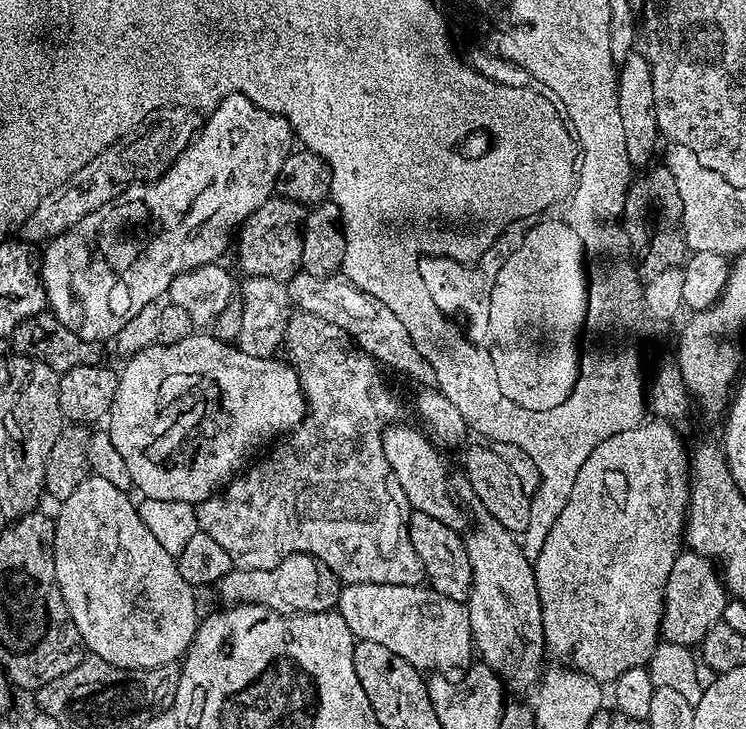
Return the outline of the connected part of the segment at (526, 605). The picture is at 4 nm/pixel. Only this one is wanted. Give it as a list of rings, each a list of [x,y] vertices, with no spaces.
[[[453,475],[450,491],[470,513],[471,524],[473,520],[472,533],[464,536],[464,545],[472,571],[466,607],[475,651],[511,691],[512,688],[516,692],[535,689],[545,667],[546,645],[533,565],[522,554],[520,541],[514,533],[506,530],[506,526],[482,506],[465,476]]]

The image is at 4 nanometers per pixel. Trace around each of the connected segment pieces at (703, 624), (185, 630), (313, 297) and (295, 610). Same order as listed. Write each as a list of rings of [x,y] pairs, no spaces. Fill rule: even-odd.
[[[691,550],[681,551],[664,587],[664,613],[660,619],[663,639],[687,646],[699,645],[710,626],[723,621],[729,598],[721,573],[713,561]]]
[[[89,475],[70,498],[63,500],[60,513],[54,516],[54,570],[66,610],[91,655],[119,668],[157,668],[177,663],[187,652],[198,623],[196,596],[193,585],[178,574],[176,557],[162,550],[158,538],[142,522],[137,501],[128,495],[106,478]]]
[[[303,270],[289,277],[285,288],[291,305],[299,311],[309,312],[318,318],[326,318],[326,322],[334,322],[338,330],[350,336],[363,352],[368,353],[385,369],[393,368],[394,371],[417,380],[420,386],[433,383],[432,367],[416,349],[406,326],[402,326],[402,322],[398,322],[398,318],[391,310],[383,302],[378,302],[378,298],[374,298],[374,294],[366,294],[366,290],[358,290],[358,286],[354,286],[354,282],[350,282],[342,274],[319,276]]]
[[[295,552],[284,557],[274,568],[254,570],[233,567],[220,579],[218,591],[225,605],[253,604],[266,606],[281,616],[296,616],[300,612],[331,612],[339,605],[342,581],[330,566],[312,556]]]

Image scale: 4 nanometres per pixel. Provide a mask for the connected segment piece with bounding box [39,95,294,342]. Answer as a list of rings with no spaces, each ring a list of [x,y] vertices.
[[[234,95],[222,98],[222,102],[207,113],[199,132],[192,137],[186,150],[182,150],[182,154],[178,154],[178,158],[159,178],[142,184],[130,185],[125,192],[118,194],[110,202],[106,202],[106,206],[94,210],[94,214],[86,214],[86,218],[82,218],[82,222],[70,226],[70,230],[47,241],[46,247],[43,249],[45,252],[42,252],[39,257],[40,281],[44,284],[44,293],[52,315],[58,318],[58,322],[62,322],[62,326],[66,326],[66,330],[74,330],[74,334],[78,334],[78,338],[97,342],[111,341],[118,334],[118,330],[122,330],[122,326],[130,318],[134,318],[134,314],[138,314],[138,310],[142,310],[142,306],[157,303],[161,299],[159,296],[163,297],[167,293],[168,287],[176,275],[192,271],[203,264],[217,263],[221,259],[219,256],[227,248],[229,251],[230,241],[245,218],[254,214],[254,210],[258,210],[258,206],[262,206],[262,202],[266,202],[274,195],[278,170],[282,170],[282,162],[286,162],[286,158],[293,148],[294,133],[290,124],[286,122],[286,118],[282,118],[270,110],[262,110],[262,106],[250,102],[250,98],[245,96]]]

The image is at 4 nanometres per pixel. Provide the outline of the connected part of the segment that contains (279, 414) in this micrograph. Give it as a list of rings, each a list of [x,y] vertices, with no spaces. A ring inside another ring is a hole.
[[[193,334],[182,342],[174,342],[173,344],[155,343],[151,348],[127,357],[125,364],[128,365],[124,369],[121,367],[118,372],[114,402],[106,417],[106,431],[110,434],[118,454],[122,454],[122,462],[126,462],[126,470],[130,470],[132,488],[135,491],[140,491],[141,497],[162,498],[162,502],[186,502],[195,506],[203,500],[209,500],[211,496],[215,496],[261,449],[296,428],[306,411],[304,391],[300,385],[300,376],[295,368],[291,363],[281,360],[270,356],[254,358],[254,354],[246,354],[241,348],[235,347],[231,343],[214,339],[211,334],[204,334],[204,336]]]

